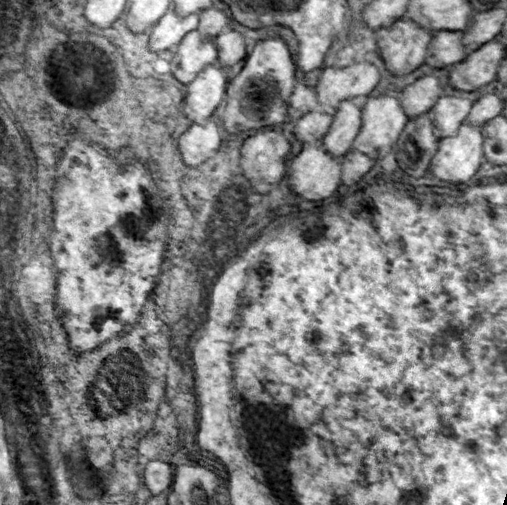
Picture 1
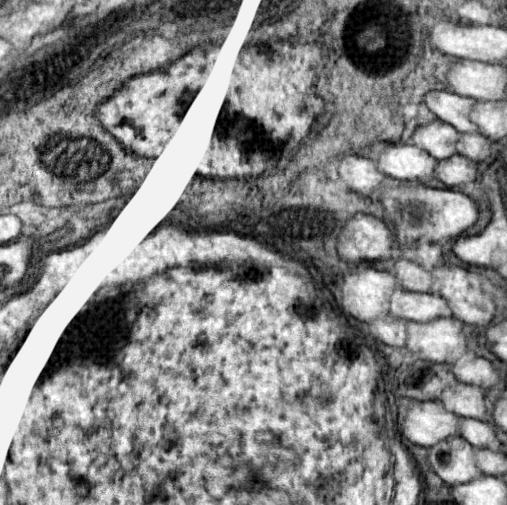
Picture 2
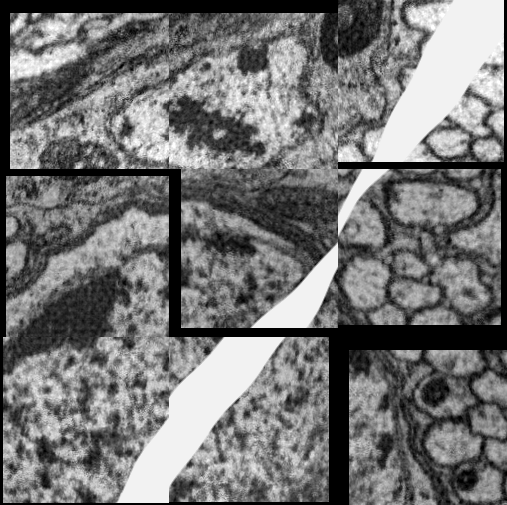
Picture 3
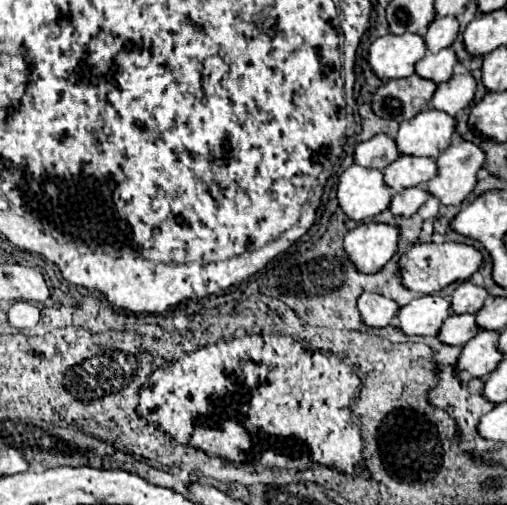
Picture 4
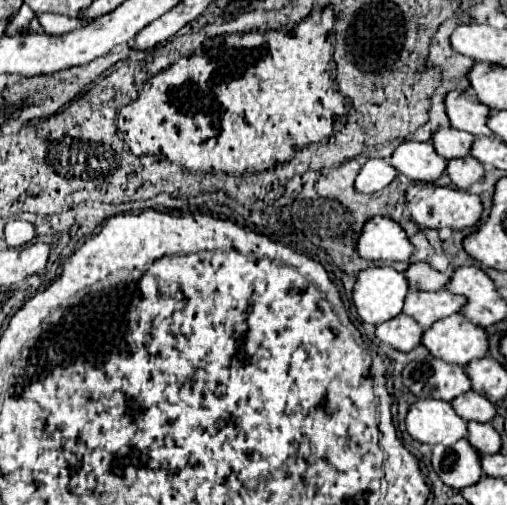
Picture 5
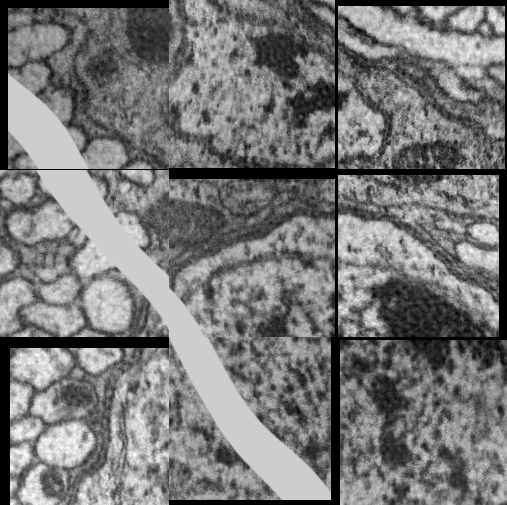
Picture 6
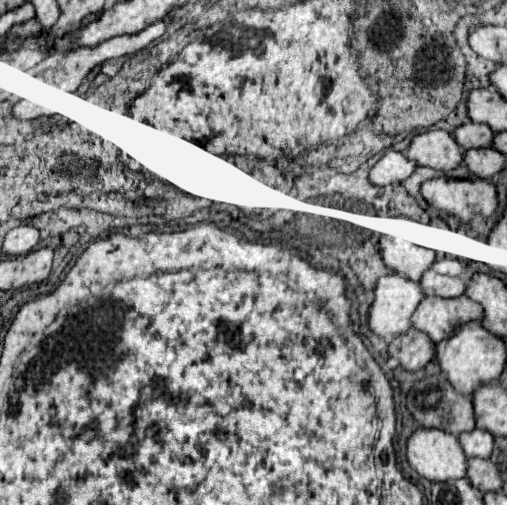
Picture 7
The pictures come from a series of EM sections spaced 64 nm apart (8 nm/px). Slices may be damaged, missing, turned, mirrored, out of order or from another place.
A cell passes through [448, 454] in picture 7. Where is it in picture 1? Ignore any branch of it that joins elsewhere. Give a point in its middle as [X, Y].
[458, 158]

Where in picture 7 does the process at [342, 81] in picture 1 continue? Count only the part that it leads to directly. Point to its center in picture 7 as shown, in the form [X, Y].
[503, 314]

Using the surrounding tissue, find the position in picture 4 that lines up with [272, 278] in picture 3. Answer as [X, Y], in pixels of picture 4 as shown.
[266, 206]

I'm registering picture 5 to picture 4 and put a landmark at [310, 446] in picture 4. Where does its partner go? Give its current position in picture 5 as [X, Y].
[275, 52]

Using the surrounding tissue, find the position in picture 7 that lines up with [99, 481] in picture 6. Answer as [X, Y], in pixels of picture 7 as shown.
[396, 487]

